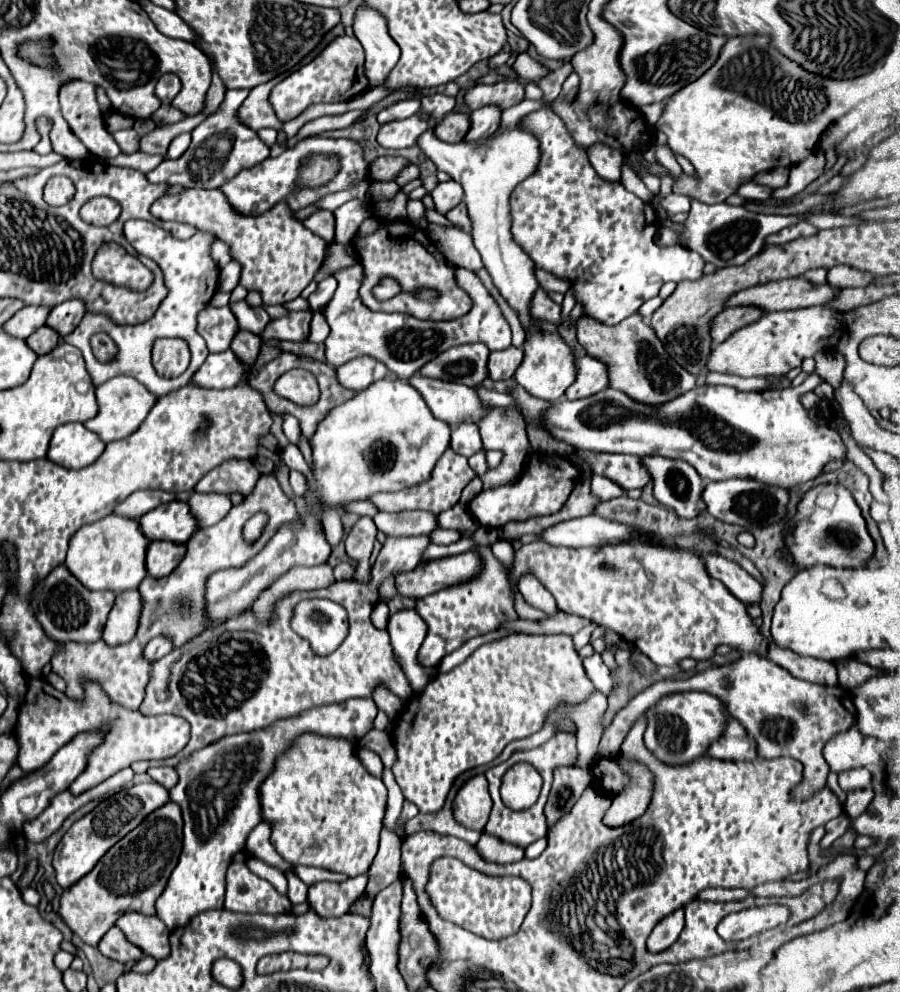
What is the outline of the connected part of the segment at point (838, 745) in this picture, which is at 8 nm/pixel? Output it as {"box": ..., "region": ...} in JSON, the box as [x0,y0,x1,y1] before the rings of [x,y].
{"box":[823,726,881,774],"region":[[[857,726],[835,736],[823,750],[823,756],[831,772],[841,774],[851,768],[873,768],[881,764],[881,754],[877,750],[877,740],[863,736]]]}

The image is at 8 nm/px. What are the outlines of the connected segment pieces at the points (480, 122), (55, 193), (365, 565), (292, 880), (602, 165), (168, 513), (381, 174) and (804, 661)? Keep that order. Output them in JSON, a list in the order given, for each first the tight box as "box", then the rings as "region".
[{"box":[465,106,501,142],"region":[[[485,106],[471,112],[471,128],[465,140],[471,142],[471,140],[483,140],[491,136],[499,128],[499,118],[501,118],[501,112],[497,106]]]},{"box":[43,176,75,206],"region":[[[54,176],[43,190],[43,198],[50,206],[63,206],[75,194],[75,184],[65,176]]]},{"box":[345,516,379,582],"region":[[[363,516],[353,526],[349,536],[345,538],[345,548],[347,548],[349,558],[357,560],[357,574],[355,574],[355,578],[361,580],[361,582],[367,582],[367,576],[369,576],[369,568],[371,568],[369,554],[373,550],[373,542],[377,538],[377,532],[379,530],[377,530],[373,518]]]},{"box":[285,870,307,904],"region":[[[291,870],[291,872],[287,872],[285,876],[287,876],[287,880],[289,880],[287,896],[289,896],[291,904],[303,904],[303,902],[305,902],[305,898],[307,898],[307,884],[305,884],[299,876],[295,876],[295,872],[293,872],[293,870]]]},{"box":[587,144,623,180],"region":[[[595,144],[587,150],[591,166],[605,180],[621,180],[621,164],[623,154],[615,152],[615,148],[607,148],[607,144]]]},{"box":[139,500,197,544],"region":[[[173,500],[139,518],[139,526],[149,540],[171,540],[183,544],[197,530],[197,522],[185,502]]]},{"box":[369,156,407,180],"region":[[[381,156],[377,158],[371,168],[369,168],[369,178],[371,180],[393,180],[397,172],[407,164],[407,160],[397,158],[397,156]]]},{"box":[767,646,837,686],"region":[[[773,646],[767,652],[767,658],[777,662],[781,668],[789,670],[793,676],[801,680],[811,680],[825,686],[837,686],[837,668],[831,662],[815,660],[815,658],[801,658],[791,650],[783,650]]]}]

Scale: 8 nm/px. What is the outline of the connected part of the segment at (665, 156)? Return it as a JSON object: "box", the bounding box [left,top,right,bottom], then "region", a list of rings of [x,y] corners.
{"box":[656,146,683,177],"region":[[[657,146],[656,156],[658,162],[666,167],[674,177],[678,177],[683,172],[674,157],[674,153],[668,147]]]}

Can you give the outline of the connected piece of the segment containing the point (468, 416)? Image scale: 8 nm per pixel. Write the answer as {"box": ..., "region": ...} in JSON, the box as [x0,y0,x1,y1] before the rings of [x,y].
{"box":[409,374,493,426],"region":[[[417,374],[411,376],[409,384],[425,398],[431,412],[449,426],[463,422],[479,422],[493,410],[493,406],[479,400],[477,388],[465,384],[423,378]]]}

